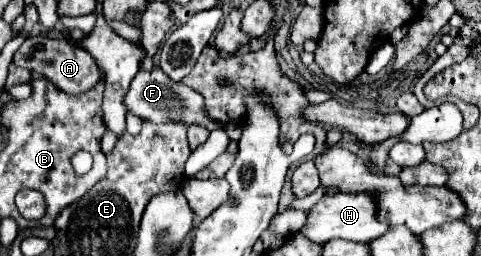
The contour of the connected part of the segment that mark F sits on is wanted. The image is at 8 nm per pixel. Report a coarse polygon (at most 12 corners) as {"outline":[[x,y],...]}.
{"outline":[[160,68],[138,72],[124,98],[150,122],[218,128],[198,92]]}

